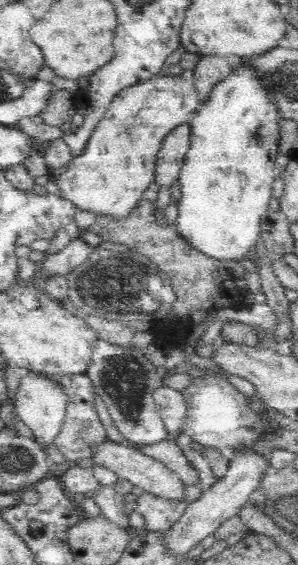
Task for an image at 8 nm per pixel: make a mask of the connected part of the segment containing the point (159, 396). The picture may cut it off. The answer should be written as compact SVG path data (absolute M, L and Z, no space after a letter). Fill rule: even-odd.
M162 385L154 390L152 397L168 432L180 434L187 414L185 397L178 390Z

